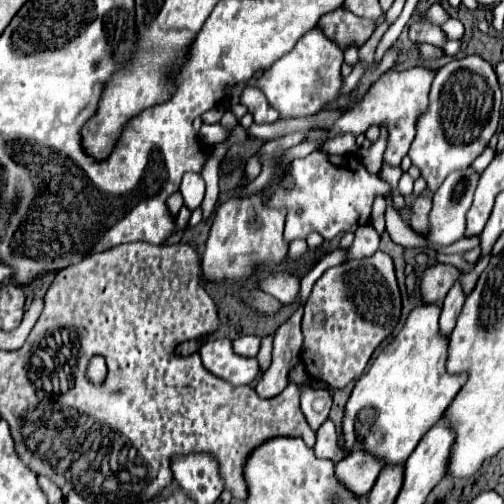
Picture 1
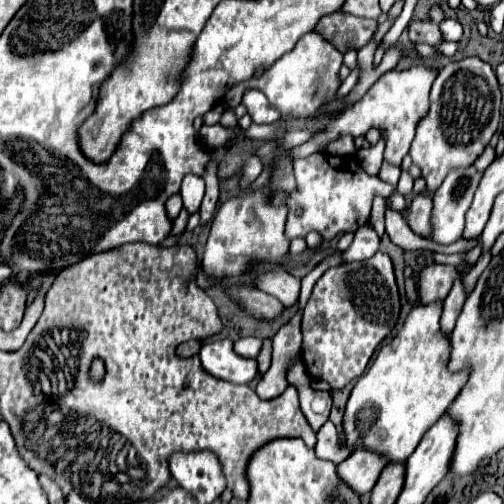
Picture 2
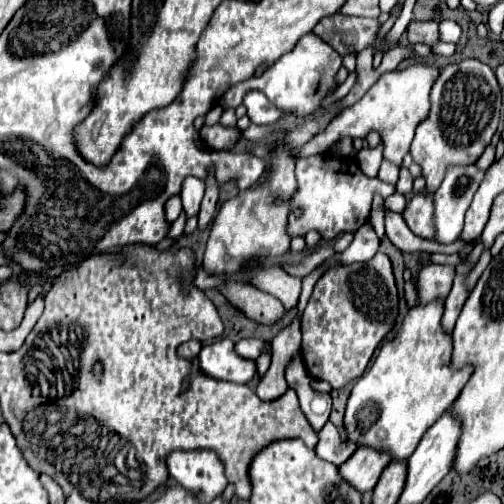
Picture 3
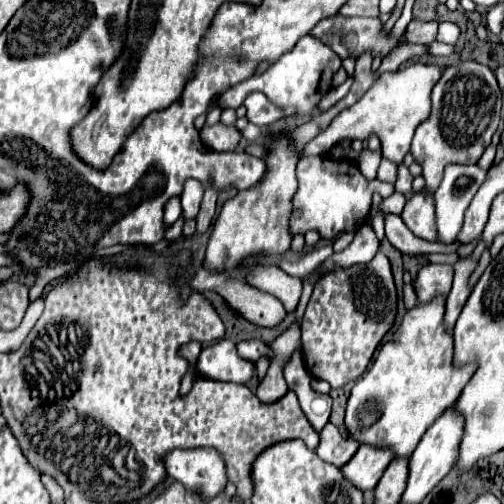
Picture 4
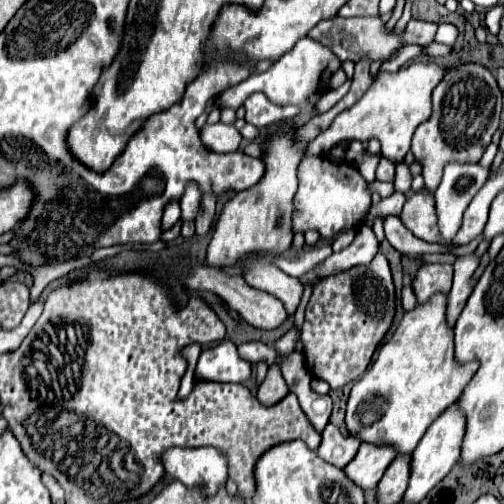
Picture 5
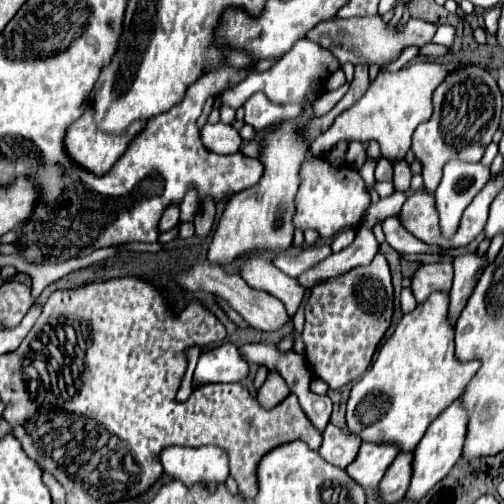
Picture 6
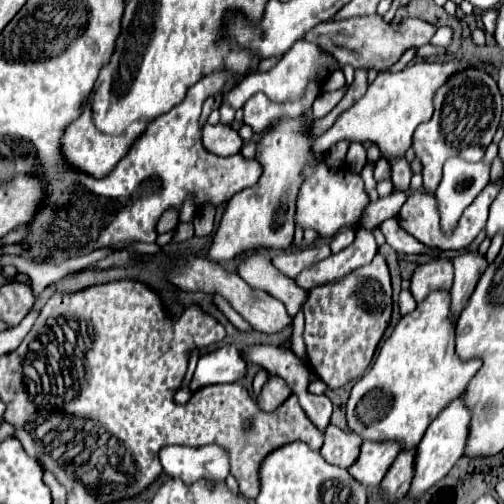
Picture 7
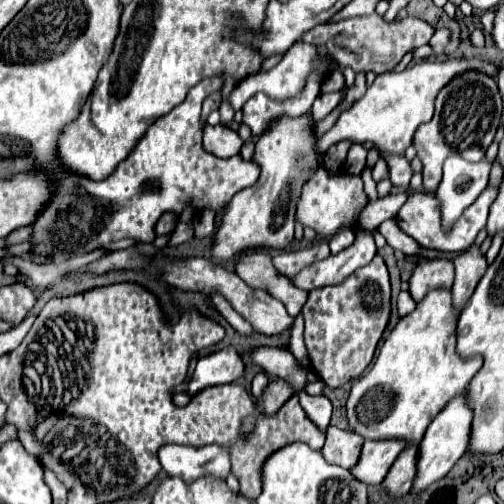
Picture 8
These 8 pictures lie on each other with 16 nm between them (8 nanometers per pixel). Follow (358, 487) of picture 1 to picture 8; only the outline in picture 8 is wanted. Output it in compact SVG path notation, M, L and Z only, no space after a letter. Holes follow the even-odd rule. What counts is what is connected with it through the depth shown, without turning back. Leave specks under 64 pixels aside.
M366 440L352 474L364 484L380 484L402 450L404 444L400 440Z

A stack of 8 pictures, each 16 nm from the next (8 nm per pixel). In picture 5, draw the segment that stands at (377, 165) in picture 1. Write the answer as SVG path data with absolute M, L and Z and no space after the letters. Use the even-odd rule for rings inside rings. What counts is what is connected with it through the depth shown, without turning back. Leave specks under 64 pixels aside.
M366 152L366 156L364 156L364 162L362 162L362 166L360 166L360 173L368 183L375 180L376 164L378 164L378 160L380 160L378 156L370 156L368 152Z

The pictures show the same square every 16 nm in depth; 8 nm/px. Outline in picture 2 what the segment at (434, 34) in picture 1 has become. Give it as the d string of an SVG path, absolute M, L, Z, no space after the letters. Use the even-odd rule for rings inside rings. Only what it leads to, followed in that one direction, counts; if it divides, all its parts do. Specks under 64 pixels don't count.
M410 22L408 24L408 36L410 42L426 42L426 44L440 44L442 36L438 30L438 24L432 22Z

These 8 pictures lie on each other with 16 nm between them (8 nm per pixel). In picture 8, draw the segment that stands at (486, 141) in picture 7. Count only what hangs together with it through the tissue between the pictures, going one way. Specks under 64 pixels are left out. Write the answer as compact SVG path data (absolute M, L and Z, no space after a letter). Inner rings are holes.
M466 72L440 90L436 98L434 118L422 124L414 136L414 146L424 164L422 174L426 192L436 192L442 180L442 162L450 154L460 154L468 162L480 162L484 158L486 148L492 144L494 134L498 130L500 114L502 114L502 98L496 80L486 74Z

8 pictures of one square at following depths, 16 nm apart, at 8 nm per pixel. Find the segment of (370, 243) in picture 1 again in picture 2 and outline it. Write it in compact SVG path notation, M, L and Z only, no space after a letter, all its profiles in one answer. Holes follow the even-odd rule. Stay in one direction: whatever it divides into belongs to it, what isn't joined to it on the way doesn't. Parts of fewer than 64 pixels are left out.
M370 224L360 226L354 234L354 242L342 252L342 264L362 262L372 258L378 252L378 244L380 244L380 238L376 236L374 228Z

